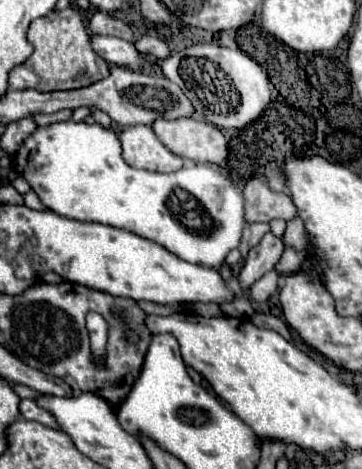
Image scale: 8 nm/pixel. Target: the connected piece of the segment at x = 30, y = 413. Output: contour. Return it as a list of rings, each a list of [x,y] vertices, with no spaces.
[[[22,399],[22,401],[20,401],[20,415],[22,415],[24,419],[38,421],[38,423],[42,423],[42,425],[46,425],[46,427],[52,427],[52,429],[58,427],[56,421],[54,421],[54,417],[52,417],[46,409],[40,409],[32,399]]]

